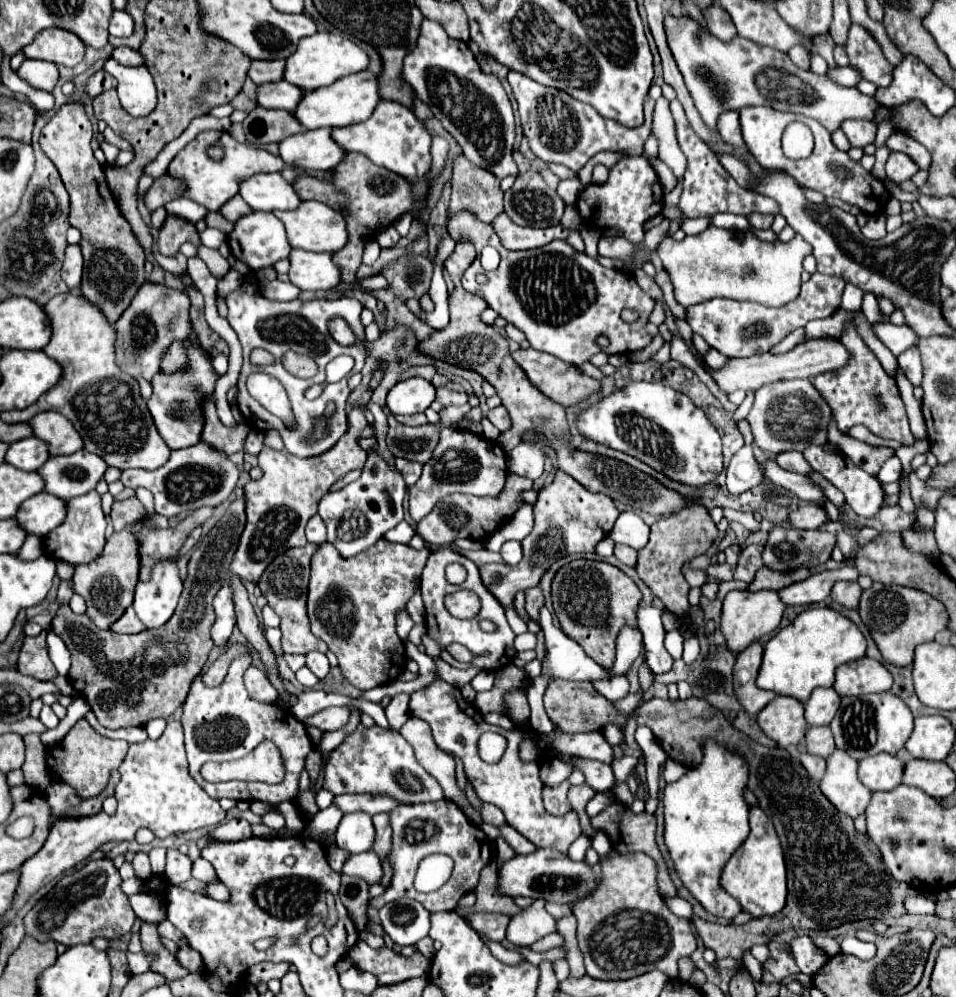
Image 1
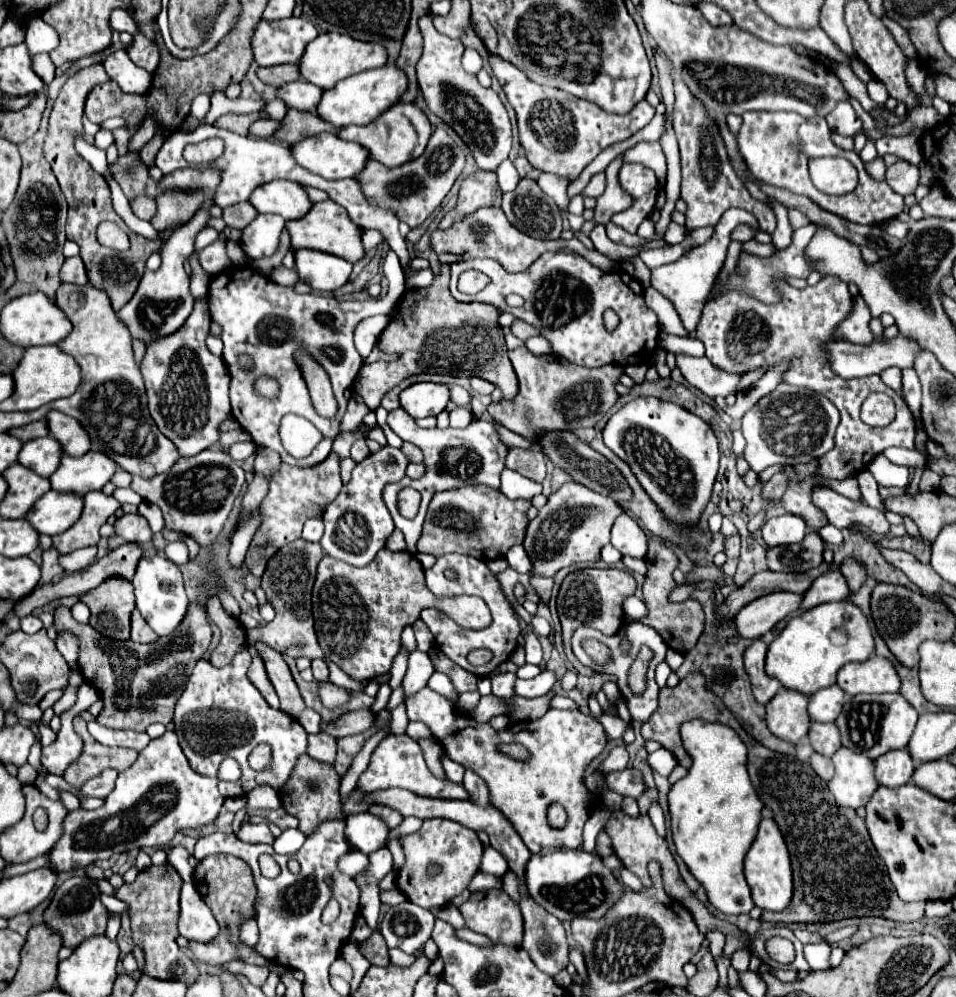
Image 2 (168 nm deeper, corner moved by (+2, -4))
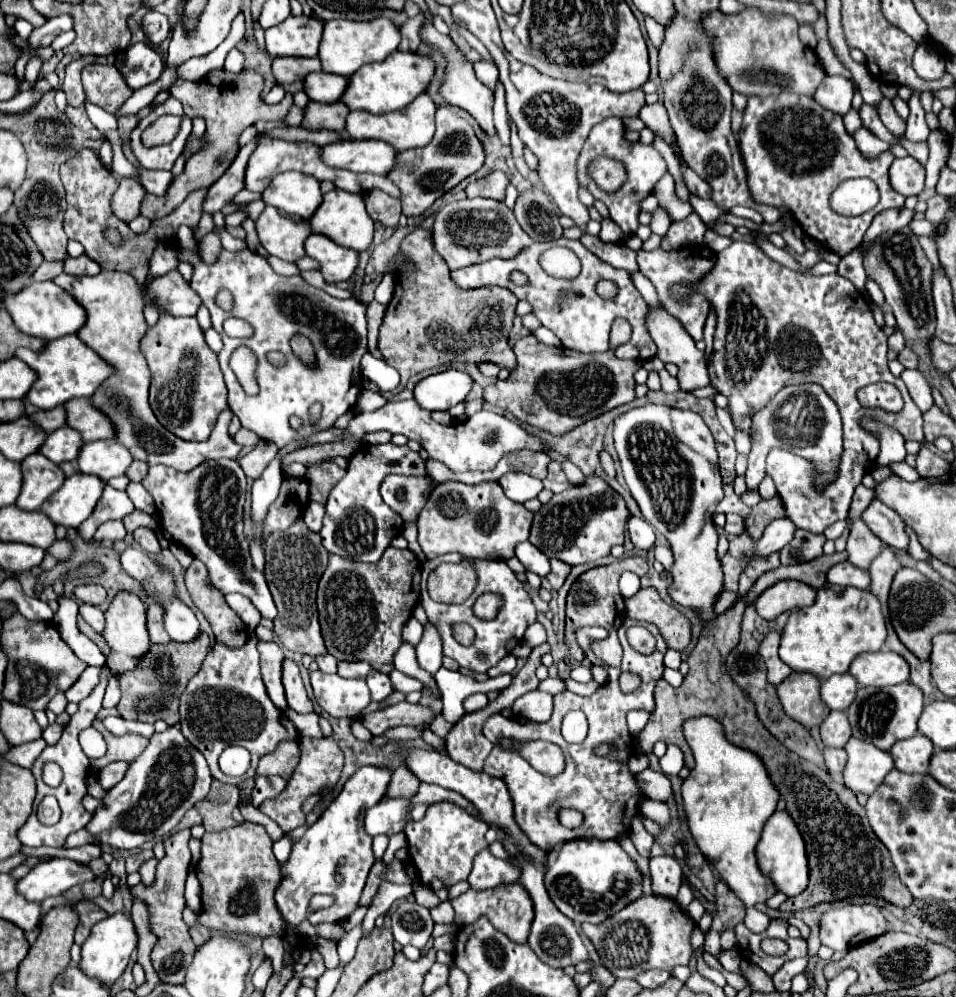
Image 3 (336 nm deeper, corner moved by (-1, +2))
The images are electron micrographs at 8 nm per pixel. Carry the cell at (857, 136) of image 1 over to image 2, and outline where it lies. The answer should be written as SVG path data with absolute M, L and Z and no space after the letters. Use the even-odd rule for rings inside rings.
M845 100L845 102L837 102L837 106L831 110L831 114L825 116L827 124L831 130L843 134L843 136L855 136L863 122L857 118L855 110L851 108L851 104Z

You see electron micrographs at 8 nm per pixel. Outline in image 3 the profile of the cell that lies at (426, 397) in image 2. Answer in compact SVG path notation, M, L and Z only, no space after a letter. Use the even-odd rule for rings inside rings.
M446 370L420 380L414 388L414 400L424 410L448 410L466 398L472 378L460 370Z

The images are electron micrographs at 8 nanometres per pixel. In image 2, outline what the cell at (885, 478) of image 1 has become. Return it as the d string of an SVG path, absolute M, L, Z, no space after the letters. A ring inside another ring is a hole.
M879 454L869 464L869 472L875 476L875 480L881 486L899 486L899 488L905 488L909 484L909 468L893 464L883 454Z

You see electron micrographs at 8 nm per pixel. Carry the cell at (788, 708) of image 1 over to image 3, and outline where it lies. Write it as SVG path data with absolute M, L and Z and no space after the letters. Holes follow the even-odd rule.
M792 672L784 682L778 684L776 692L784 714L792 716L804 728L818 726L828 716L828 706L820 700L820 680L808 672Z

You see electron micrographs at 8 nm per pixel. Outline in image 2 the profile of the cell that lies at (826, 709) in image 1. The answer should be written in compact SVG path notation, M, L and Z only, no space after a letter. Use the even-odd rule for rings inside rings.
M837 684L819 690L809 698L809 716L815 722L835 722L845 704L845 692Z

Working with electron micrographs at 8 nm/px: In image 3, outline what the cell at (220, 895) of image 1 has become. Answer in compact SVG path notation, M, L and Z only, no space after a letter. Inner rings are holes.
M266 936L262 940L262 950L272 960L274 972L282 972L282 966L284 966L284 962L282 962L282 956L284 956L282 938L278 938L278 936Z

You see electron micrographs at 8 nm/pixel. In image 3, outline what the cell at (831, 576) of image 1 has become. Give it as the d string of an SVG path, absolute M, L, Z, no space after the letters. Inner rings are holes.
M840 562L828 570L828 584L834 586L854 586L860 590L866 590L870 586L868 572L854 568L850 562Z

